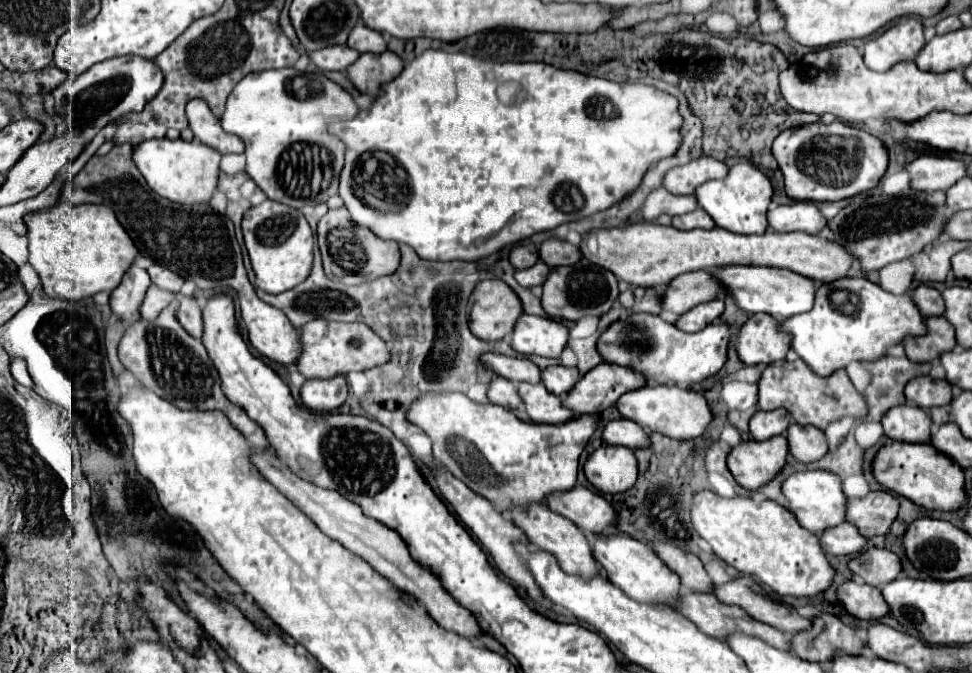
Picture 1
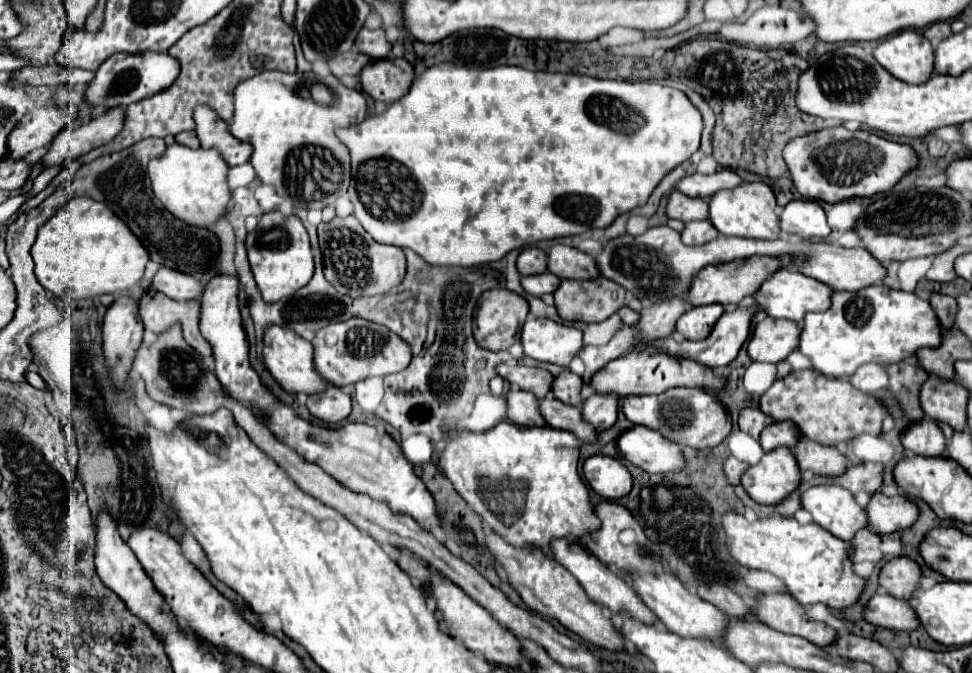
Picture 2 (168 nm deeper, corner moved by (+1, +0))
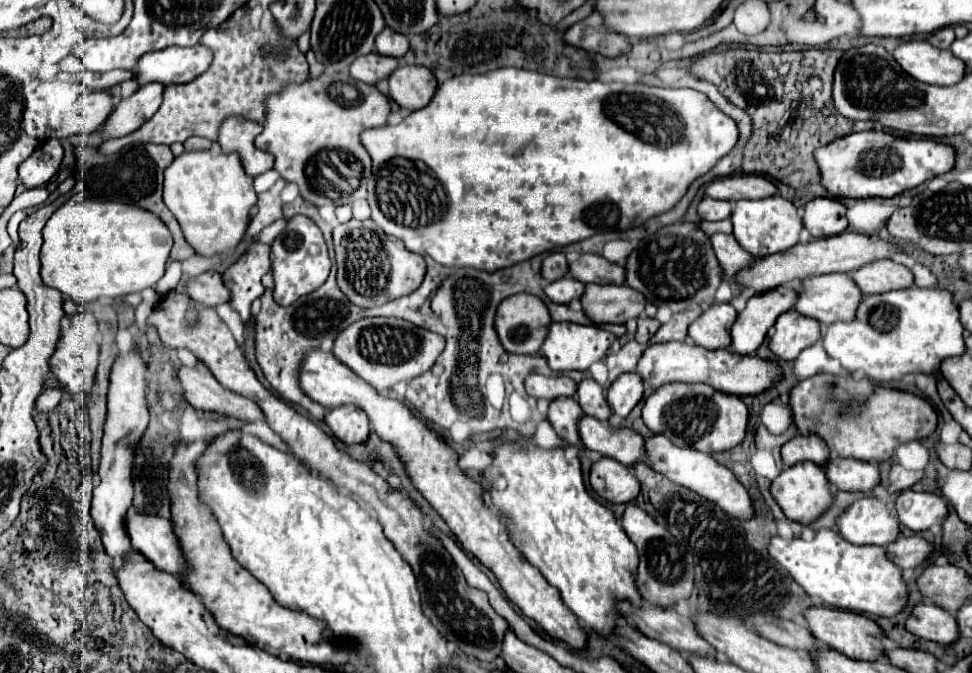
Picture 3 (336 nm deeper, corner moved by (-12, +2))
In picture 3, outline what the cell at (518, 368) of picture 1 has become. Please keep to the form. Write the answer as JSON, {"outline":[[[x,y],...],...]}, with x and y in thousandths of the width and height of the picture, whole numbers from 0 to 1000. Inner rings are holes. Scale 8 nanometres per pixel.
{"outline":[[[547,556],[541,562],[541,582],[547,591],[560,591],[564,597],[572,591],[584,591],[593,588],[593,568],[584,559],[558,559],[558,556]]]}

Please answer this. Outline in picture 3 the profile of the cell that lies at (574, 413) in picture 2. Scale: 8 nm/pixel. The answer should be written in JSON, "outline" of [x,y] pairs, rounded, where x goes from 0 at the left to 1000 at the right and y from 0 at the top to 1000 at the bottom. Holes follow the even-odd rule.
{"outline":[[[601,618],[597,624],[597,648],[605,669],[628,678],[646,695],[665,681],[663,651],[652,639]]]}

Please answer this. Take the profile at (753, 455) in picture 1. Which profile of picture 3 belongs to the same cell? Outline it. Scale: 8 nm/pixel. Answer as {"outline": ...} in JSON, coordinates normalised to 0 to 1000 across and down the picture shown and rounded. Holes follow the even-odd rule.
{"outline":[[[823,686],[815,695],[807,695],[805,704],[794,716],[792,731],[800,746],[800,752],[805,755],[805,761],[809,764],[809,770],[823,776],[827,782],[840,776],[846,764],[852,761],[852,755],[858,746],[858,734],[854,728],[852,710],[846,701],[846,695],[842,695],[837,686]]]}

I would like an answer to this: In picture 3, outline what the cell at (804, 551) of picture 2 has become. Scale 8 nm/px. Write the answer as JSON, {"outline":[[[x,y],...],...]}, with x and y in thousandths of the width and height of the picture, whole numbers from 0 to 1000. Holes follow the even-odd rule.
{"outline":[[[844,788],[840,790],[840,799],[835,805],[827,799],[817,799],[817,802],[807,802],[802,796],[796,796],[792,802],[792,826],[802,835],[813,856],[829,877],[831,886],[844,889],[848,897],[862,903],[862,906],[879,906],[887,912],[899,912],[899,915],[922,915],[932,903],[934,895],[934,871],[928,859],[926,844],[914,832],[912,814],[907,811],[881,811],[862,796],[858,788]]]}

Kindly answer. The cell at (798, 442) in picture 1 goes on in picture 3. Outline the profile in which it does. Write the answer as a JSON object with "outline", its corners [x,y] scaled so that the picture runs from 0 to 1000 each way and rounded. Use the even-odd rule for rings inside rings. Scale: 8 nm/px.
{"outline":[[[856,681],[850,692],[850,710],[868,731],[895,731],[905,719],[905,698],[901,686]]]}

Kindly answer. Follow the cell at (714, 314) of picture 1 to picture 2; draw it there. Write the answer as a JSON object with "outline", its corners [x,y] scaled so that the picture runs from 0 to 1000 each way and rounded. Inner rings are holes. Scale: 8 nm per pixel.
{"outline":[[[742,452],[711,458],[697,475],[697,493],[703,496],[707,505],[723,505],[729,499],[742,467],[744,467]]]}

